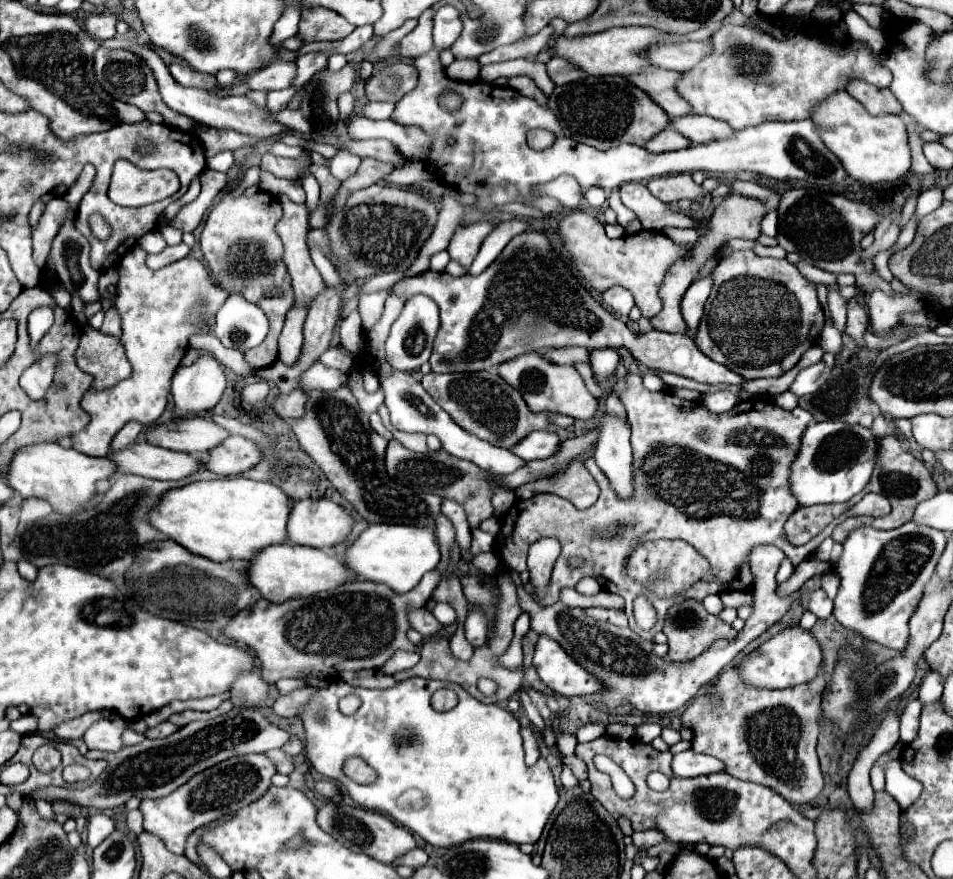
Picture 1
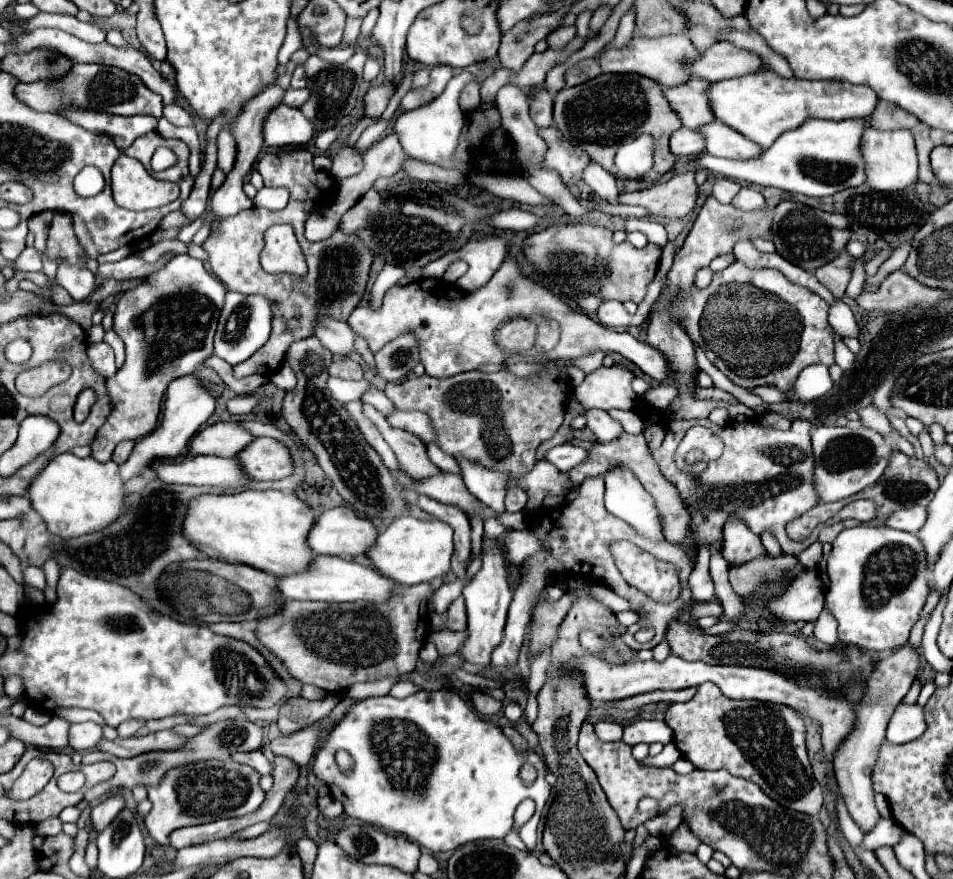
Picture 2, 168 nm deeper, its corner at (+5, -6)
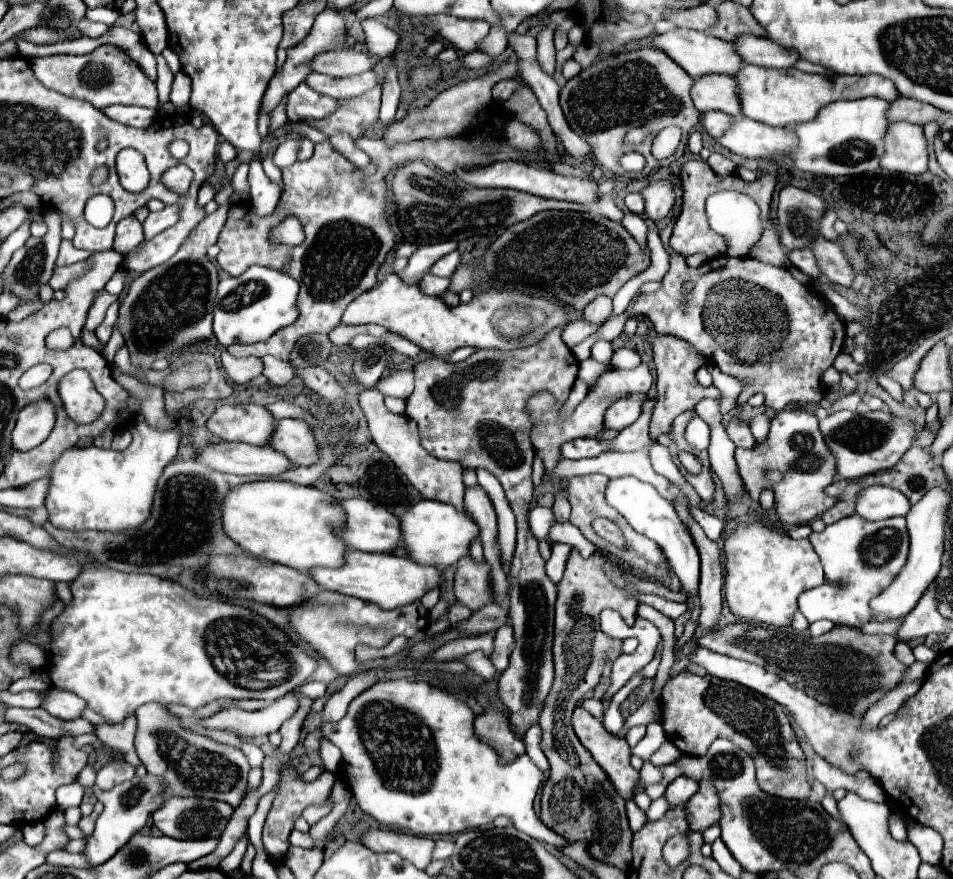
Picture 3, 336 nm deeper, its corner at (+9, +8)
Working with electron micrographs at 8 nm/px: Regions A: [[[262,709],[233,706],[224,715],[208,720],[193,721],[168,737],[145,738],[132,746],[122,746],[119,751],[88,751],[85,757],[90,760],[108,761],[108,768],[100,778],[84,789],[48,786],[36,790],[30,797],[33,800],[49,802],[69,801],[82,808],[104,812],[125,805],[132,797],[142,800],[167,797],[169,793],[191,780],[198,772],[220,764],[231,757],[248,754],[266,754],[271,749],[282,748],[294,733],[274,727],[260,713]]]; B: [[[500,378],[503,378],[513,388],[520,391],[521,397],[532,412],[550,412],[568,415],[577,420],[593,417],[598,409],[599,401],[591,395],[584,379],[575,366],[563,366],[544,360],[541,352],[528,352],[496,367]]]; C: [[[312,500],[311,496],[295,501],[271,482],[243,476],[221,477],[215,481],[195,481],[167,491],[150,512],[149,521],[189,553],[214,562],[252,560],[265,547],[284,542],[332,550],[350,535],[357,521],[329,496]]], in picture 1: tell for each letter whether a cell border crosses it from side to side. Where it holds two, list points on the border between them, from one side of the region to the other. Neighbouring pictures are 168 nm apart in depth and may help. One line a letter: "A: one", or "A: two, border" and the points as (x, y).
A: one
B: one
C: two, border (295, 501), (286, 523), (287, 541)

